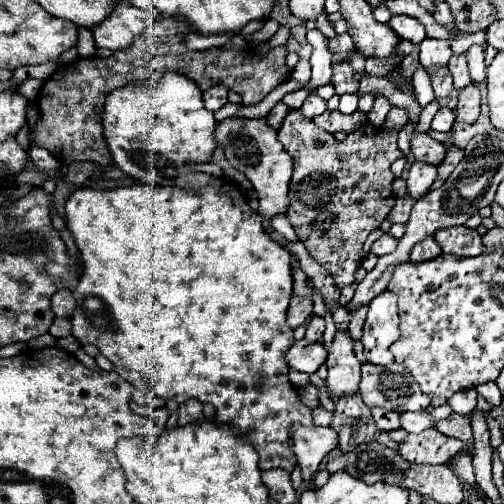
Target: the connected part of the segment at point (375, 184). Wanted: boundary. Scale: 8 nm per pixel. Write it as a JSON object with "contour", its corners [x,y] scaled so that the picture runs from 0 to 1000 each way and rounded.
{"contour":[[[581,220],[565,232],[554,256],[554,280],[581,312],[569,419],[573,442],[609,490],[613,506],[657,542],[665,569],[681,573],[704,558],[704,538],[716,526],[720,482],[728,466],[756,446],[784,403],[776,379],[776,363],[784,355],[776,343],[776,323],[796,312],[796,300],[788,296],[788,264],[772,264],[760,252],[712,252],[712,260],[696,260],[685,280],[665,280],[657,264],[625,252],[625,244],[617,236],[605,236],[593,220]]]}

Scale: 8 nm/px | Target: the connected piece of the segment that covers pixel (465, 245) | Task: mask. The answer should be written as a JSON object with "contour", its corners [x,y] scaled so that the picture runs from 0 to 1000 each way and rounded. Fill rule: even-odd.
{"contour":[[[899,450],[863,458],[863,478],[875,486],[879,502],[903,510],[946,510],[958,502],[958,478],[942,454]]]}

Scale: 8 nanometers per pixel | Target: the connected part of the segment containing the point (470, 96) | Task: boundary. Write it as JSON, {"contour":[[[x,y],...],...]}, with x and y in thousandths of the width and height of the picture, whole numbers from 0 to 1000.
{"contour":[[[931,169],[919,181],[911,181],[911,204],[903,216],[903,240],[923,240],[923,244],[942,244],[950,232],[950,212],[954,212],[954,192],[946,169]]]}

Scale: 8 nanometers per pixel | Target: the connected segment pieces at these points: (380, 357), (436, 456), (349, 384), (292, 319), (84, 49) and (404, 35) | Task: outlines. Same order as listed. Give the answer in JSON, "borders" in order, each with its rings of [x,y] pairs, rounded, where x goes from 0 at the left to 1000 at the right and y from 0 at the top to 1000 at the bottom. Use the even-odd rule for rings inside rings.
{"borders":[[[[756,577],[736,601],[728,637],[720,649],[716,681],[724,688],[724,708],[732,720],[768,728],[780,716],[772,685],[792,673],[792,625],[788,625],[788,589],[780,577]]],[[[863,847],[835,855],[831,863],[812,859],[800,879],[792,879],[788,895],[800,911],[815,919],[839,923],[875,923],[887,919],[907,895],[915,895],[923,879],[915,871],[887,867],[871,859]]],[[[669,657],[661,685],[653,692],[653,708],[649,708],[649,772],[653,772],[653,788],[661,796],[677,792],[677,788],[692,788],[712,772],[712,756],[716,756],[716,736],[712,736],[716,720],[708,716],[704,700],[700,700],[700,681],[688,665],[688,657]]],[[[581,589],[573,601],[573,613],[569,613],[569,645],[577,653],[589,653],[613,629],[617,617],[621,617],[621,593],[617,589],[605,589],[605,593]]],[[[157,54],[157,85],[153,85],[157,109],[161,113],[177,113],[188,105],[188,85],[185,85],[185,69],[173,54]]],[[[780,30],[768,46],[796,77],[808,77],[815,85],[835,85],[847,69],[843,69],[843,54],[812,30]]]]}

